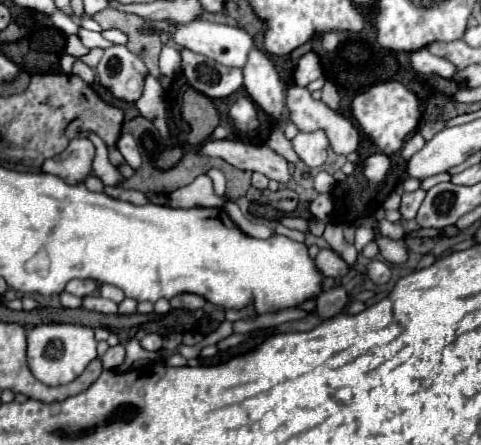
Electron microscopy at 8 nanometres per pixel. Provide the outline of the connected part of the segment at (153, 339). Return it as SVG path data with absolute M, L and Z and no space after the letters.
M150 333L150 335L146 335L146 337L140 341L140 345L142 345L146 351L158 351L158 349L162 349L162 337L160 337L158 333Z

